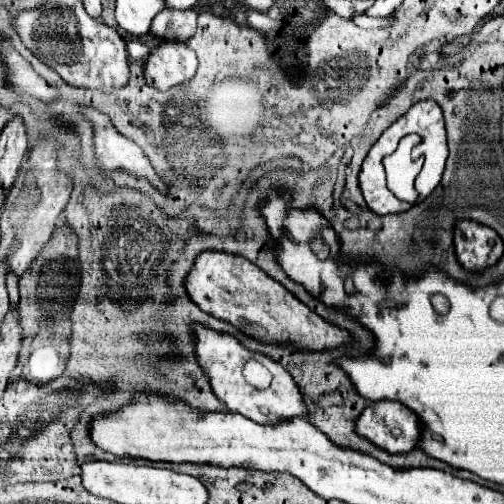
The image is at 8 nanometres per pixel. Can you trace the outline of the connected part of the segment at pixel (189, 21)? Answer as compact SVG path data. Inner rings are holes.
M163 10L151 24L151 36L157 40L187 42L197 28L195 10Z

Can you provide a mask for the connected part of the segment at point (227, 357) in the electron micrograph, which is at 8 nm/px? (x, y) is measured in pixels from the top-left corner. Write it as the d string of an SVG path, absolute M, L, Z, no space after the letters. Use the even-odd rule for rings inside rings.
M199 324L195 328L195 334L197 334L199 364L209 378L213 392L229 408L229 412L237 412L237 414L241 414L241 416L257 422L257 424L265 424L265 426L277 426L277 424L289 422L293 418L309 416L309 408L307 408L307 404L299 392L299 386L293 382L291 374L281 364L269 360L267 356L249 352L245 346L241 346L241 342L237 338L233 338L229 334L221 334L221 332L215 332L211 328L203 328ZM251 358L261 362L265 368L269 368L269 372L273 376L273 382L269 388L261 390L261 388L255 388L255 386L245 382L243 366Z

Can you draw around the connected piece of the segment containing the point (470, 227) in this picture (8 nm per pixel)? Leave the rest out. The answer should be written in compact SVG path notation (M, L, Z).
M461 220L461 224L457 224L455 250L459 264L471 272L481 272L495 266L503 254L497 232L481 224L469 224L469 220Z

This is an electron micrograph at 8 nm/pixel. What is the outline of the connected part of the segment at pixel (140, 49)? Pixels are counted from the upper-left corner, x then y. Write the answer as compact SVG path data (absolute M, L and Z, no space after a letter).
M127 42L127 50L129 50L129 58L137 62L145 62L151 54L151 48L141 42Z

